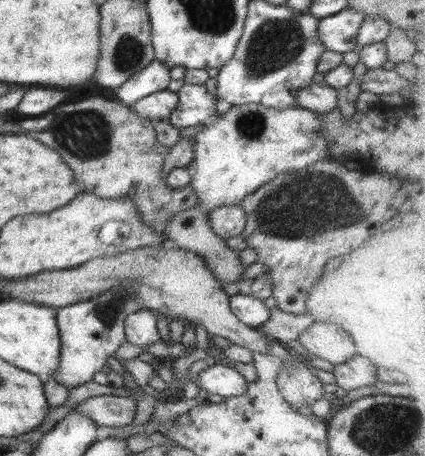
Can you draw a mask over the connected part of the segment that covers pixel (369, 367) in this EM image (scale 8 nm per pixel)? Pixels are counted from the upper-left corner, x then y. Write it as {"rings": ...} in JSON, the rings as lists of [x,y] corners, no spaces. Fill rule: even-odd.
{"rings":[[[357,353],[348,361],[335,365],[330,372],[335,375],[337,387],[342,387],[348,393],[357,387],[375,384],[377,381],[376,371],[378,371],[378,367],[372,360]]]}

